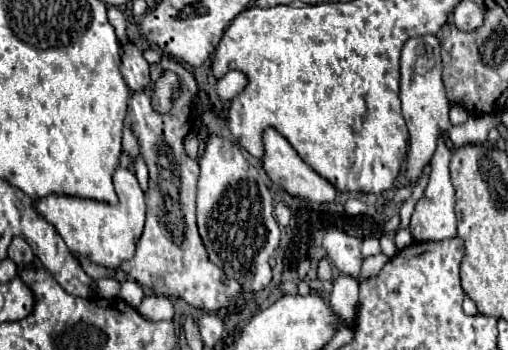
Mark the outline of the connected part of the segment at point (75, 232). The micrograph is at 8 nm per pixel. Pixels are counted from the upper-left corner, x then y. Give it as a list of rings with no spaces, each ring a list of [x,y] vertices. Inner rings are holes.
[[[118,167],[114,171],[114,187],[120,197],[118,205],[98,203],[80,197],[64,197],[64,195],[48,195],[40,197],[34,205],[40,217],[44,217],[50,225],[56,227],[60,237],[66,241],[68,249],[74,255],[88,257],[90,261],[104,265],[108,269],[118,269],[122,261],[134,257],[136,241],[142,235],[144,219],[146,219],[146,201],[144,191],[140,189],[136,175],[128,169]]]

